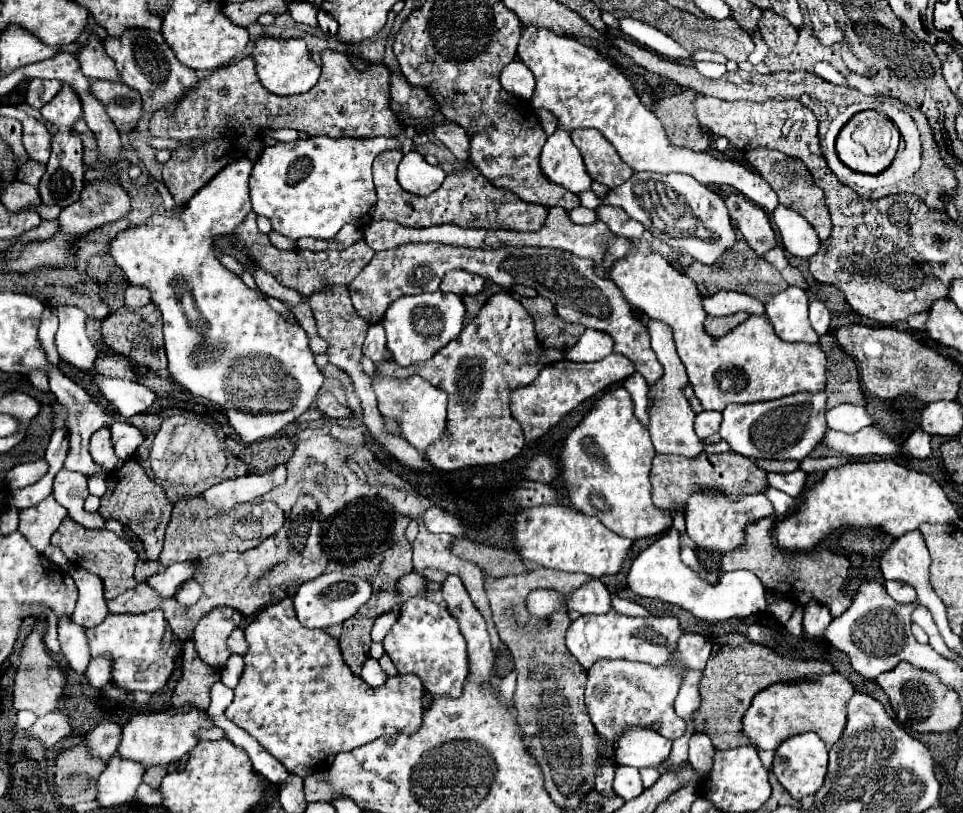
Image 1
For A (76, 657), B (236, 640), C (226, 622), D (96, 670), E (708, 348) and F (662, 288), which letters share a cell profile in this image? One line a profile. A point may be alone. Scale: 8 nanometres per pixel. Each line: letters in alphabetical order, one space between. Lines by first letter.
A
B
C
D
E F

